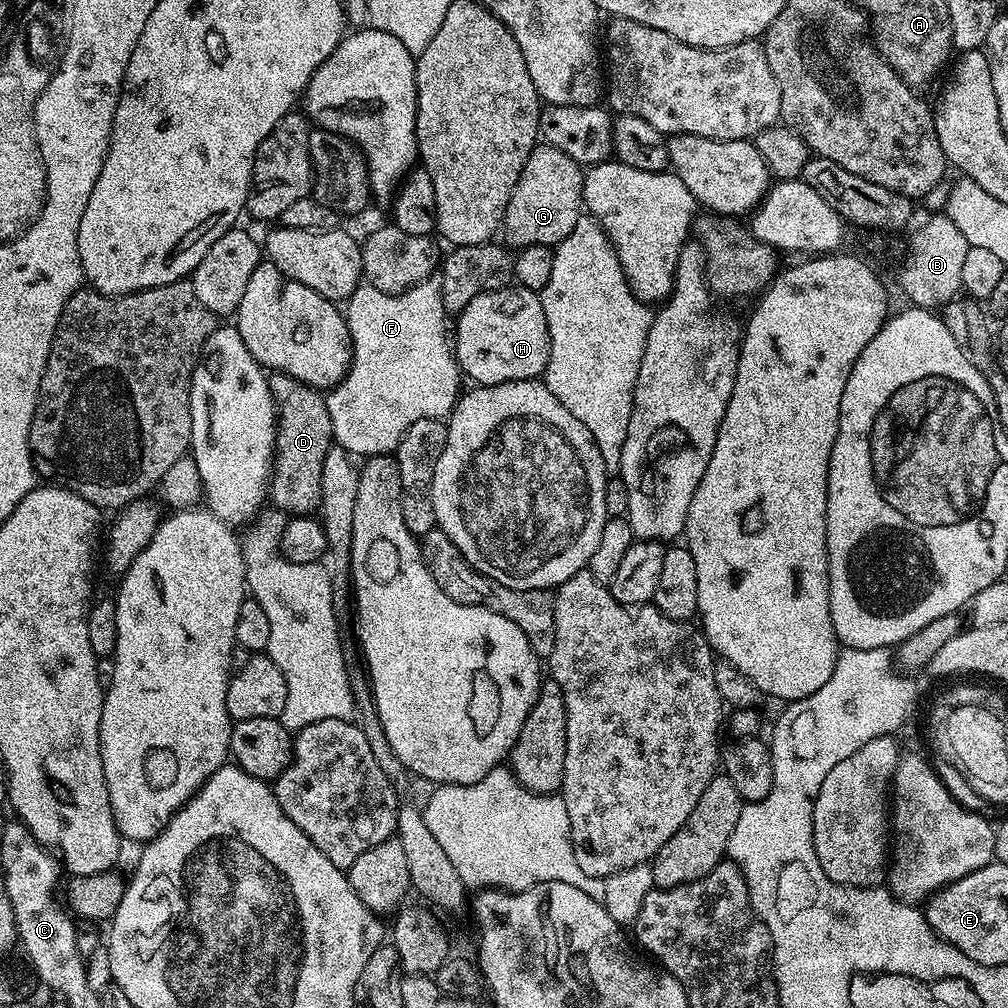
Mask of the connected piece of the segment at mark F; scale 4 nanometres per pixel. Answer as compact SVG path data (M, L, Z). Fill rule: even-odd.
M433 274L415 284L410 290L386 294L361 283L346 301L346 319L352 339L352 365L340 383L327 393L332 439L341 448L368 448L368 456L387 456L395 453L401 438L422 418L444 420L452 415L452 407L462 395L462 373L456 362L450 324L446 319L440 277Z

